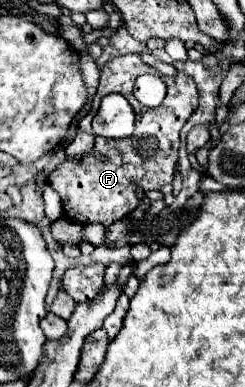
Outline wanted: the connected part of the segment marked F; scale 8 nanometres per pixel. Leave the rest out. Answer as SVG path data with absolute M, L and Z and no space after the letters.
M127 54L127 56L109 60L105 68L101 70L101 80L99 80L99 88L93 98L91 110L79 122L79 124L91 124L101 98L111 92L119 92L129 100L137 116L133 136L119 138L119 140L95 136L95 146L91 152L83 154L79 160L67 158L47 178L51 188L61 196L63 214L71 222L101 224L107 228L115 220L127 218L137 208L139 204L137 188L143 188L143 192L161 190L165 184L171 184L173 180L177 150L179 150L179 132L181 132L181 126L191 116L191 112L197 108L199 94L197 94L193 78L179 72L175 78L169 78L165 82L167 94L163 104L159 108L145 108L133 96L133 84L141 72L155 74L157 70L153 66L143 64L141 56L137 54Z

